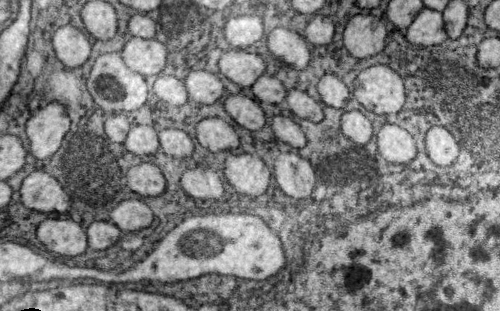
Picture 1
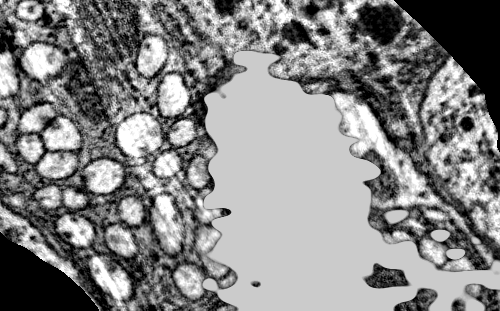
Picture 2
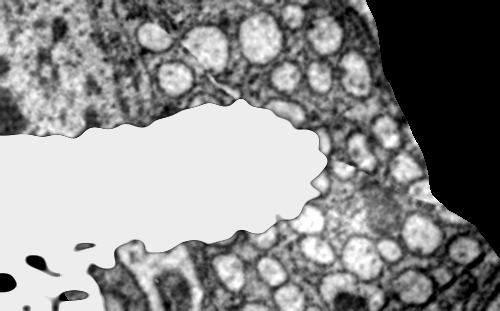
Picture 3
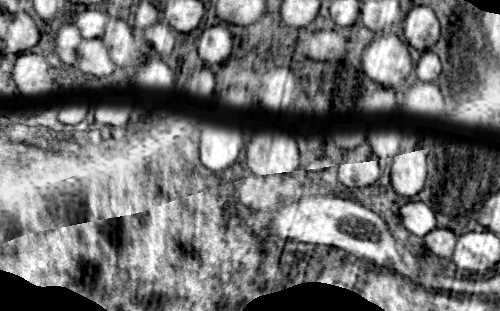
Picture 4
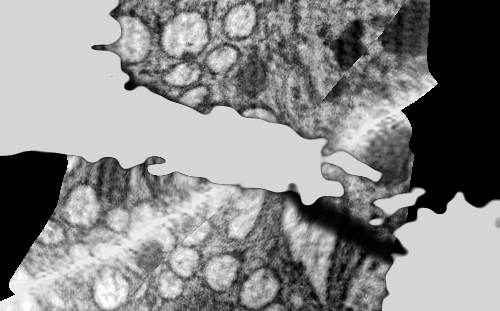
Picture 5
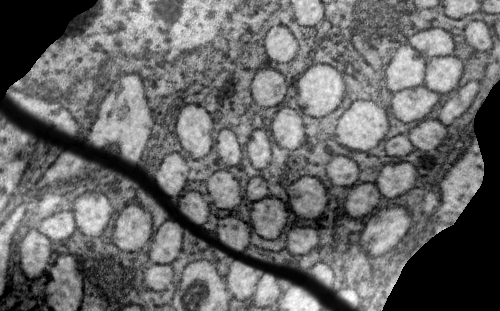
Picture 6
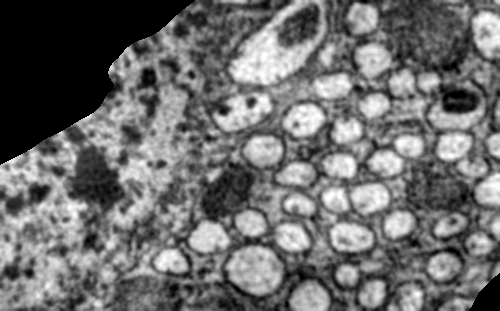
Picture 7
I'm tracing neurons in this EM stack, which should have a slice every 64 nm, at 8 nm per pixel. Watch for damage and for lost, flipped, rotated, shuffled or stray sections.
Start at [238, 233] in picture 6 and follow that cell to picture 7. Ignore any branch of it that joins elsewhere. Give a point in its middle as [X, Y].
[385, 161]

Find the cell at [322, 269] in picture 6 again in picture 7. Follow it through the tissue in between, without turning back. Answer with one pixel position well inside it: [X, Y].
[453, 224]

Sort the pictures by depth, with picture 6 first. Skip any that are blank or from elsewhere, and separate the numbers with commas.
6, 5, 3, 1, 2, 4, 7

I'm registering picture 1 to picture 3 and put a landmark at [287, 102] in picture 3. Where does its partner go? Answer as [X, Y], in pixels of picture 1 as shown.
[303, 38]

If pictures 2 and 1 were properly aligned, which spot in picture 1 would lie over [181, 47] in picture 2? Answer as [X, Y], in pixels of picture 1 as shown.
[427, 176]

